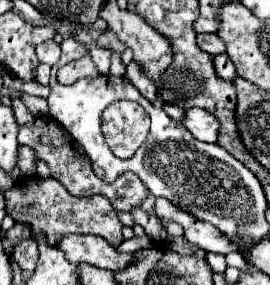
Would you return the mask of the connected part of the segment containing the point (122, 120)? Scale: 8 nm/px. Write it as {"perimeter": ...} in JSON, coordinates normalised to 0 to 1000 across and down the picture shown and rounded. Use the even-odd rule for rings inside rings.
{"perimeter":[[[444,351],[437,365],[407,365],[378,400],[378,463],[385,463],[393,505],[415,519],[415,533],[437,554],[481,554],[541,491],[548,449],[556,449],[556,407],[533,393],[519,365],[496,365],[481,351]]]}

